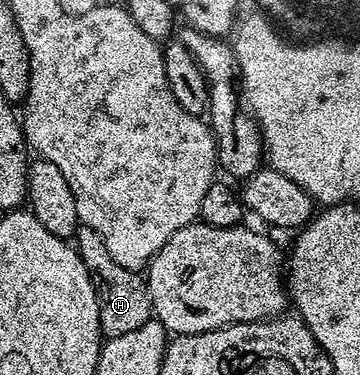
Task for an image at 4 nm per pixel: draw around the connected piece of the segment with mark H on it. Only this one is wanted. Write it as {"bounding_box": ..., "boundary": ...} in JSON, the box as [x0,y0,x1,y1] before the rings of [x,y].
{"bounding_box":[74,226,153,337],"boundary":[[[80,226],[76,229],[74,247],[82,258],[86,270],[92,279],[92,285],[98,298],[98,322],[100,331],[105,337],[127,334],[153,319],[152,299],[148,293],[148,281],[140,272],[126,270],[126,266],[118,266],[114,257],[107,252],[102,238],[94,234],[94,230]]]}

